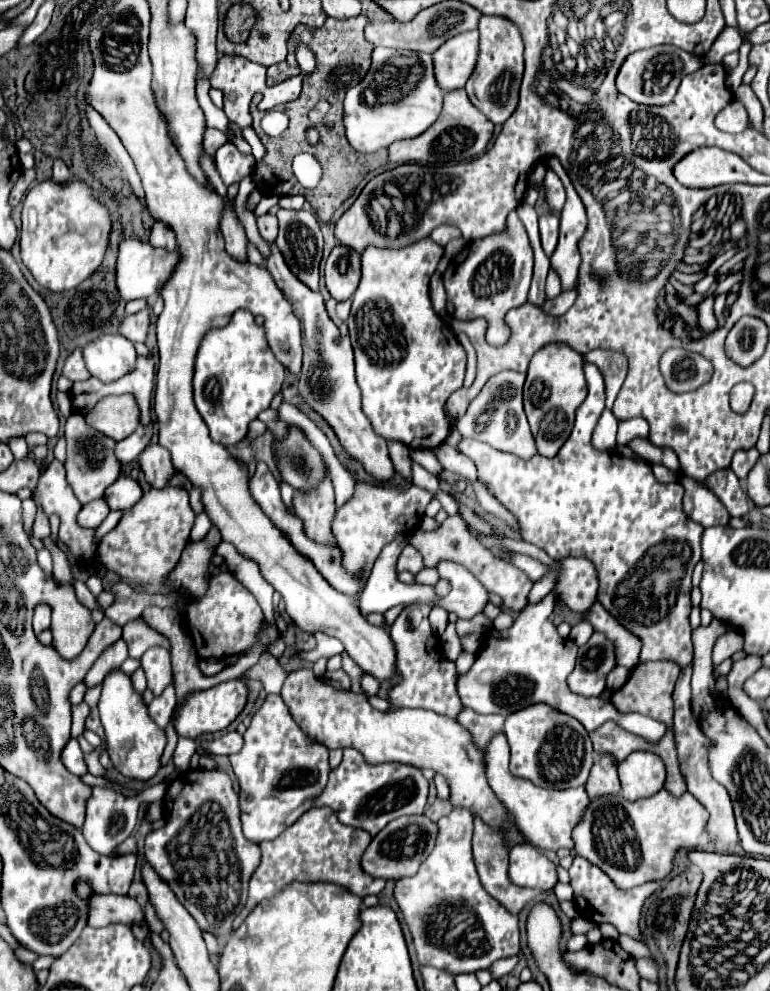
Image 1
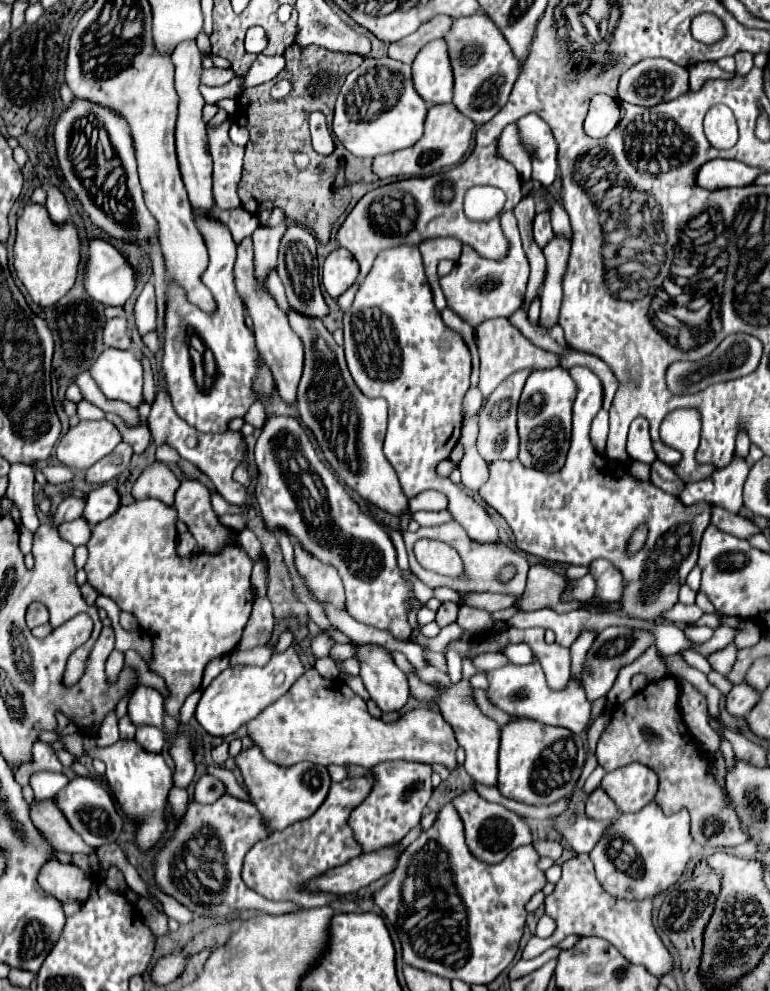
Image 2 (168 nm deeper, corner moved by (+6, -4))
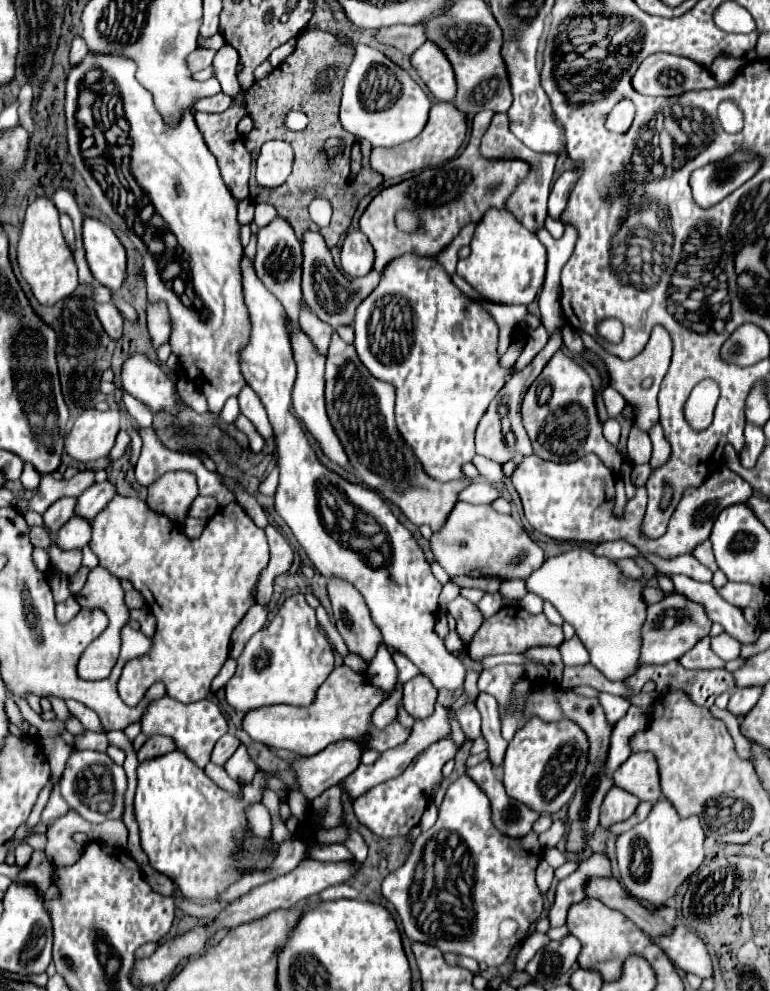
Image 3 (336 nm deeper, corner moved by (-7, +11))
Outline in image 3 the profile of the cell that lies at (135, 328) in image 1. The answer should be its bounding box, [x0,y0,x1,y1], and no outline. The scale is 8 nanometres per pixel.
[96,303,124,339]

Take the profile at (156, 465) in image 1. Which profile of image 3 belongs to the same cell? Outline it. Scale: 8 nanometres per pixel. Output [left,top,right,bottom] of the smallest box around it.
[146,471,198,523]

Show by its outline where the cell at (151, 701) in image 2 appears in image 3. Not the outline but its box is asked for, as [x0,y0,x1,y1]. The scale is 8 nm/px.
[142,695,228,767]

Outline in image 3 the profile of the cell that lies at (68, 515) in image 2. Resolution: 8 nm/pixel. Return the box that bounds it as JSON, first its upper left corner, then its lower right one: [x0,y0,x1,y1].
[44,497,76,531]

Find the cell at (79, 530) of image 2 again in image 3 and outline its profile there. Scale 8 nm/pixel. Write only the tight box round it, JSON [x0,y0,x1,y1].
[58,517,92,549]

